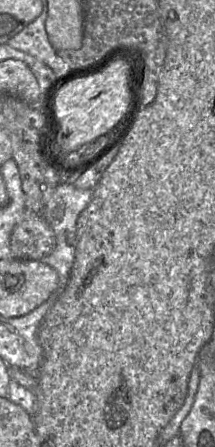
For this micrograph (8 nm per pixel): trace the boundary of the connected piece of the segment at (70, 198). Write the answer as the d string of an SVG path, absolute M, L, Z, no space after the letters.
M61 182L42 211L43 218L55 233L56 247L51 254L40 261L49 265L57 272L59 277L57 293L61 293L69 281L77 246L77 221L80 214L89 205L91 199L92 190L78 189L72 183Z

